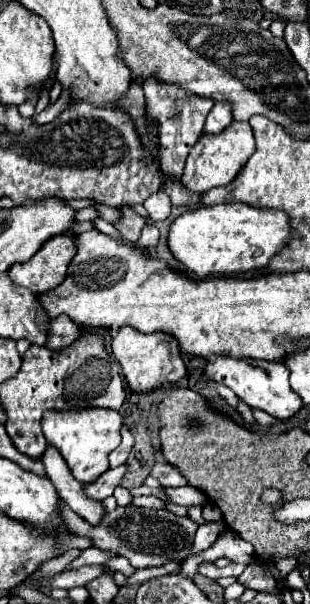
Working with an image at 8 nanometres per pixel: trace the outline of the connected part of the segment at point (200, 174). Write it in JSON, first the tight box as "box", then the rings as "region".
{"box":[182,122,256,198],"region":[[[232,122],[222,134],[218,136],[200,136],[200,140],[196,142],[196,146],[192,148],[188,162],[186,162],[186,170],[182,176],[182,186],[188,188],[188,192],[196,198],[200,198],[204,194],[204,190],[212,190],[218,186],[226,186],[230,184],[236,174],[240,172],[240,168],[248,162],[250,154],[254,154],[256,150],[256,142],[254,142],[254,134],[248,122]]]}

